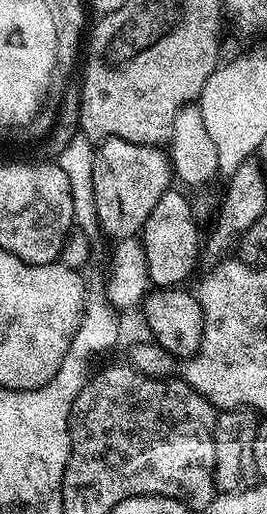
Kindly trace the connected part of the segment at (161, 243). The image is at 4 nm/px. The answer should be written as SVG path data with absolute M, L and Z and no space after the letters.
M169 188L164 193L162 200L154 204L154 212L146 220L142 231L142 241L146 254L146 268L148 269L148 280L156 288L176 288L192 274L192 269L196 266L196 261L202 258L202 230L196 227L196 214L192 211L192 206L188 203L188 198L184 194L179 194L176 188Z

